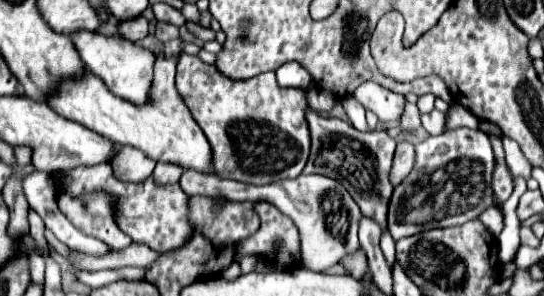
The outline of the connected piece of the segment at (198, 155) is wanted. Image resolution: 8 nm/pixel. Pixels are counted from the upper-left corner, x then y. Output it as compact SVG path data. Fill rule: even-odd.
M156 55L152 87L148 93L148 103L144 103L144 105L134 105L126 99L116 97L114 93L108 91L104 81L100 81L96 75L92 75L90 69L86 69L84 75L78 79L74 77L74 79L62 81L48 95L46 103L58 115L64 115L66 119L76 121L76 123L100 133L102 137L106 137L110 141L116 141L120 145L132 145L154 161L176 163L184 169L196 169L196 171L208 173L210 161L212 161L212 151L210 151L208 141L202 135L200 127L196 127L196 123L190 119L188 107L184 107L184 103L174 87L176 63L178 63L178 55L170 55L170 57Z

